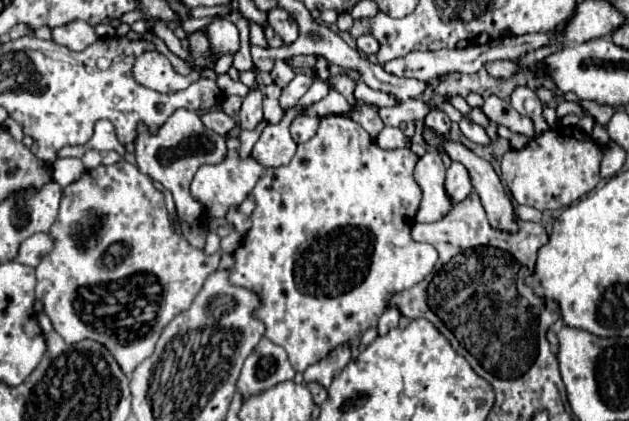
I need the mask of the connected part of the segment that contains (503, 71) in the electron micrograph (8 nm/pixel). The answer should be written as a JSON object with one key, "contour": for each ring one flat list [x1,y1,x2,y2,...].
{"contour":[[497,61,497,63,487,63,485,69,493,77,511,77,517,71,517,63,513,63,513,61]]}

